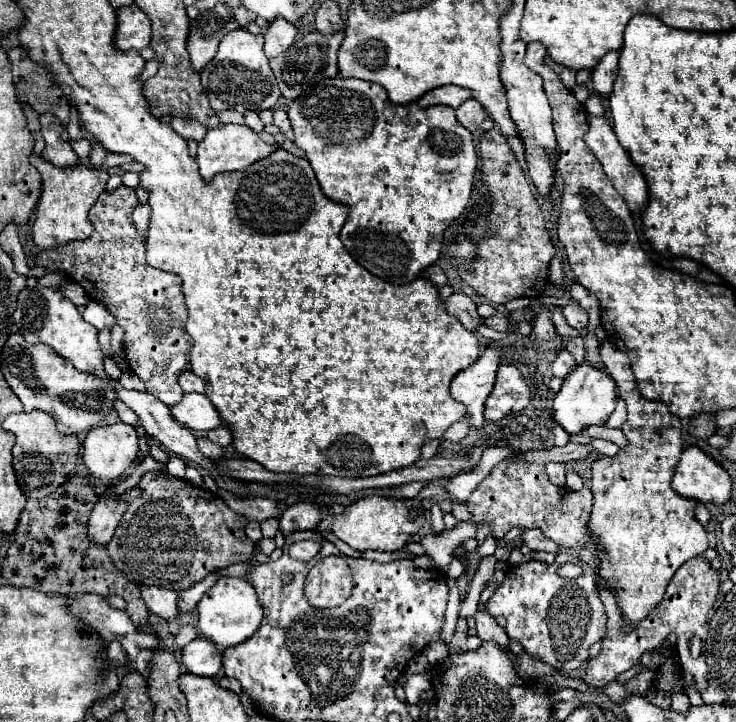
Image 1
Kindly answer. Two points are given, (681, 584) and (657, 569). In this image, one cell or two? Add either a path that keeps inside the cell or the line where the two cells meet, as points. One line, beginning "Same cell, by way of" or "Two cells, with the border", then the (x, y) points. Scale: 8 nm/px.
Two cells, with the border (639, 622), (644, 620), (649, 615), (649, 612), (662, 602), (666, 589), (677, 573), (677, 570), (689, 560), (703, 555)

